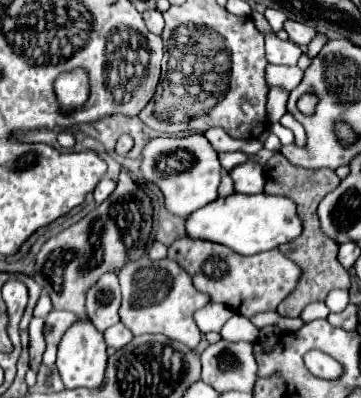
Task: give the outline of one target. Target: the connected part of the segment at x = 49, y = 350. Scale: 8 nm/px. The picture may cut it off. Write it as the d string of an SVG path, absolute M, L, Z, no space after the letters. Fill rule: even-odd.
M52 310L46 318L46 328L44 328L44 336L46 336L46 352L44 352L44 364L48 368L54 366L56 362L56 350L58 350L58 344L64 336L64 332L76 322L76 314L72 312L62 312L62 310Z

